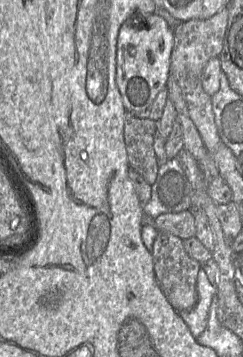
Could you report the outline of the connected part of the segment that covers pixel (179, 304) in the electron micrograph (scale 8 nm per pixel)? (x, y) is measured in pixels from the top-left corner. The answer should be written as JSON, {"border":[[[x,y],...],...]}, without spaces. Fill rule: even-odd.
{"border":[[[163,231],[158,232],[151,254],[156,280],[171,306],[176,311],[192,309],[198,300],[196,281],[201,263],[187,254],[182,239]]]}

